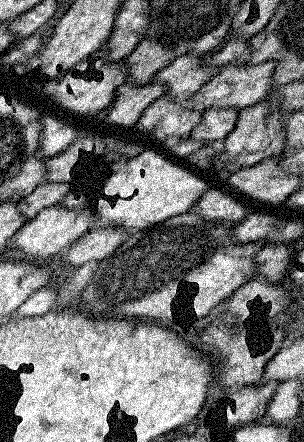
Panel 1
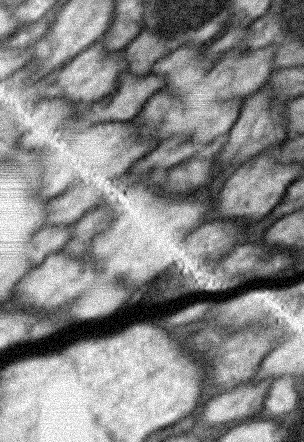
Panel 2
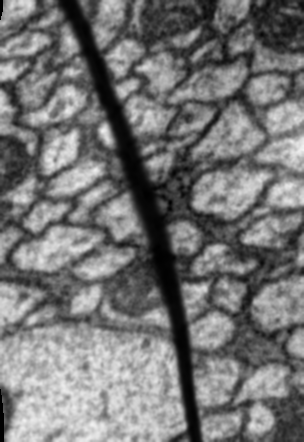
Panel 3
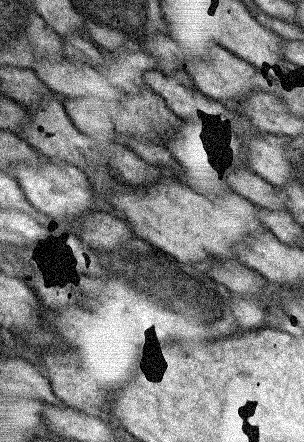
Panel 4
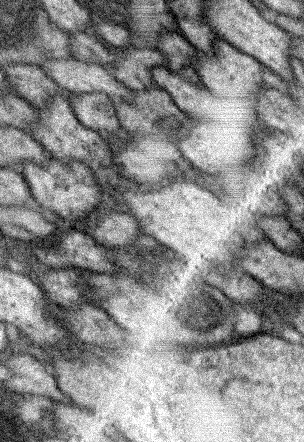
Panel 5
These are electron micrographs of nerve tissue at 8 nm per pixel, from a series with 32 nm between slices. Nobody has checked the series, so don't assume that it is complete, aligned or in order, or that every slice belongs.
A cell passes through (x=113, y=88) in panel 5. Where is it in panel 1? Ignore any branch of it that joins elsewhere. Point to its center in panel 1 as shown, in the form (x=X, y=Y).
(x=238, y=86)

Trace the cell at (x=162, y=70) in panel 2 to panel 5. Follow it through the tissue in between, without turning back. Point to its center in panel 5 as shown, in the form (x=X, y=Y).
(x=134, y=69)

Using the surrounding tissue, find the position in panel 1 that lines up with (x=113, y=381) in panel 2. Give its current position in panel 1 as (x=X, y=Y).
(x=115, y=395)

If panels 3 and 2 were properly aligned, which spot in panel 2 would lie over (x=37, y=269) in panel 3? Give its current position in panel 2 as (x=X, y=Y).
(x=36, y=306)

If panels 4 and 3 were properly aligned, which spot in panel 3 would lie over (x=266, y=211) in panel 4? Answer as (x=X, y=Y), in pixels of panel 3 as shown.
(x=55, y=205)

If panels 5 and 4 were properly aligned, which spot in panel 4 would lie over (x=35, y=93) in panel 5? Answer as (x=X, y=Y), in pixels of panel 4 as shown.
(x=31, y=98)

